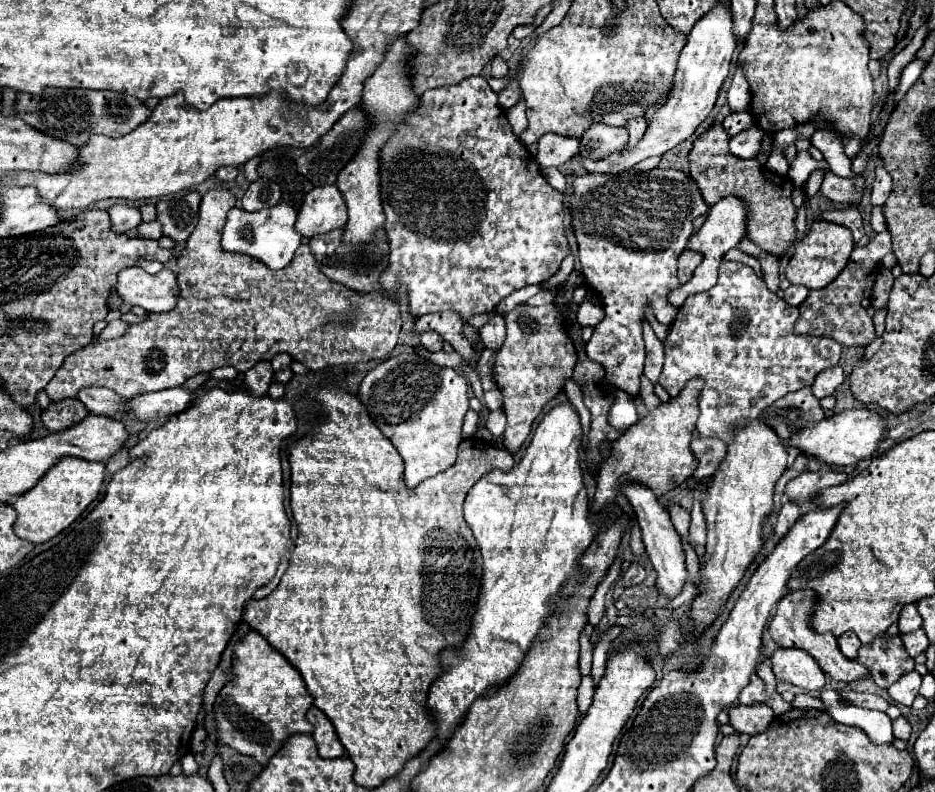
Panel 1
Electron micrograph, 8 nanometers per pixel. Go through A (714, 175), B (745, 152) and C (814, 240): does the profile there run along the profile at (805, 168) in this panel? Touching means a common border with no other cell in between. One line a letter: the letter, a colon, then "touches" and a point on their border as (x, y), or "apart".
A: touches (790, 180)
B: apart
C: apart

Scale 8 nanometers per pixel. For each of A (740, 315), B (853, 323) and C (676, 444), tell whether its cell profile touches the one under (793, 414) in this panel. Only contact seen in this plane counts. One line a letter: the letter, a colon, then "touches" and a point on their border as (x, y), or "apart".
A: touches (782, 396)
B: apart
C: apart

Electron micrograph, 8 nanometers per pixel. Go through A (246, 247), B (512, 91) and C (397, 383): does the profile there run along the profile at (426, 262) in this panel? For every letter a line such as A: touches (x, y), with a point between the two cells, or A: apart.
A: apart
B: touches (499, 103)
C: apart

